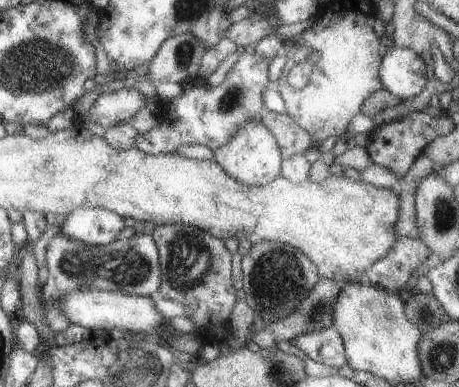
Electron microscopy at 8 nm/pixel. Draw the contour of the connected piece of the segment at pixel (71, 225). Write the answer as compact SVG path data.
M76 208L72 214L59 218L61 233L93 245L107 245L124 230L124 216L103 208Z

